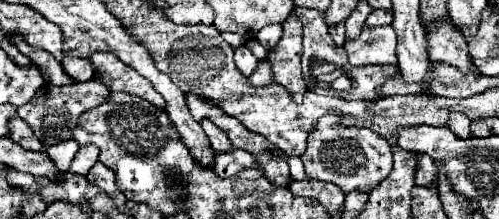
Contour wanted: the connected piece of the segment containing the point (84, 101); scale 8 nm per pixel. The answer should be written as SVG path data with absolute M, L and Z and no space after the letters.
M90 79L84 83L72 83L68 87L56 87L48 83L42 89L38 89L38 93L26 105L18 107L18 115L30 125L30 129L42 141L42 145L50 147L50 145L56 145L58 141L68 141L72 137L74 125L78 125L78 117L84 111L106 101L108 95L110 95L108 87L98 79Z

